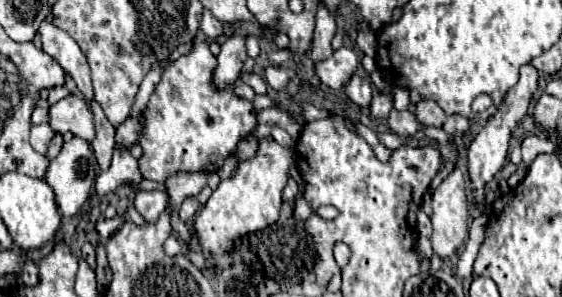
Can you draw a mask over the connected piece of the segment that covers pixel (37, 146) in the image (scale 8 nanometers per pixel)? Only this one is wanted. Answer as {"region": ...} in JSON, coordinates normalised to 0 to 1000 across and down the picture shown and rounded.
{"region":[[[73,414],[73,421],[59,421],[55,428],[55,488],[69,522],[84,515],[84,488],[94,468],[98,441],[91,441],[87,414]]]}

